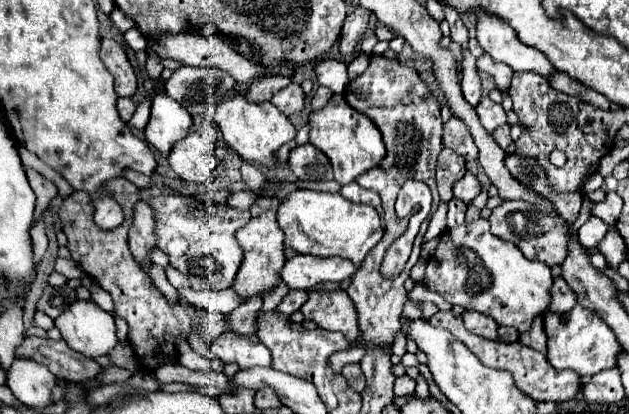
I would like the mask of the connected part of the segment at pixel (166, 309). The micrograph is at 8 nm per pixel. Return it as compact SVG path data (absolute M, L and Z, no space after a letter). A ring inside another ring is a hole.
M114 178L108 180L104 188L105 192L111 194L121 205L124 212L124 222L122 226L114 230L102 230L94 222L94 206L92 206L92 196L88 192L74 192L70 198L62 202L60 208L60 220L62 220L62 230L68 236L68 250L72 254L72 260L80 264L80 268L96 278L96 282L112 296L114 300L114 310L120 318L128 322L128 340L134 346L138 362L150 370L150 348L160 348L164 344L172 346L176 350L180 340L188 340L192 326L200 324L204 332L206 344L212 344L218 340L220 334L226 332L222 326L222 320L226 320L224 314L216 312L206 312L190 304L180 304L180 302L168 302L168 298L154 286L154 282L148 278L148 274L142 270L140 264L136 264L130 248L128 248L128 228L132 224L134 204L140 200L138 188L128 182L126 178Z

